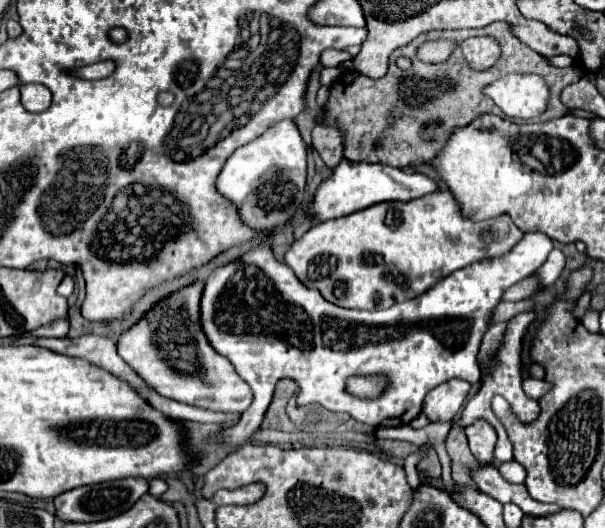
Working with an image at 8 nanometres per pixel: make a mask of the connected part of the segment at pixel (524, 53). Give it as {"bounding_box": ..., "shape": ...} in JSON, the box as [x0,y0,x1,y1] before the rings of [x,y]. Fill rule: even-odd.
{"bounding_box":[317,21,583,167],"shape":[[[495,21],[493,25],[481,27],[481,29],[447,29],[447,31],[427,31],[421,33],[421,37],[415,37],[409,45],[399,47],[393,57],[389,57],[389,69],[387,75],[381,79],[371,79],[357,71],[343,71],[331,85],[329,101],[323,105],[323,111],[317,119],[319,125],[335,127],[343,133],[343,151],[345,159],[349,161],[365,161],[365,163],[381,163],[389,167],[413,167],[421,165],[425,161],[431,161],[437,149],[445,143],[445,137],[449,135],[449,129],[463,127],[481,113],[489,111],[495,115],[503,115],[501,109],[481,93],[489,81],[497,81],[497,77],[503,77],[505,73],[539,73],[545,83],[551,89],[551,105],[547,105],[547,111],[539,115],[539,121],[547,121],[553,117],[563,117],[567,107],[559,101],[559,93],[569,83],[575,83],[583,77],[583,69],[579,67],[567,67],[557,69],[545,63],[545,57],[529,49],[525,43],[521,43],[517,37],[513,37],[509,25]],[[477,35],[489,35],[495,37],[501,47],[499,61],[487,69],[477,71],[471,69],[457,47],[451,57],[443,63],[429,65],[417,59],[417,47],[427,39],[451,39],[451,41],[463,41]],[[399,55],[405,55],[413,61],[413,65],[403,71],[395,65],[395,59]]]}

